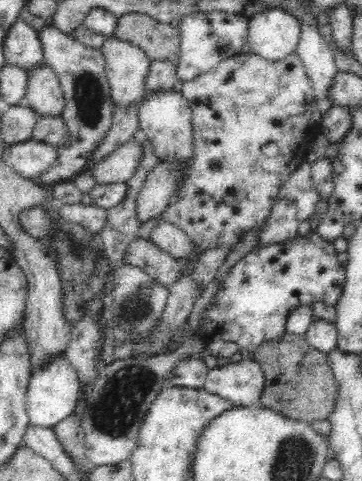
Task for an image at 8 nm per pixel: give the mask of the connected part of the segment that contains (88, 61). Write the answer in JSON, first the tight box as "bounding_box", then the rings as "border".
{"bounding_box":[36,23,115,186],"border":[[[47,23],[38,31],[39,41],[45,56],[45,61],[58,75],[61,89],[65,98],[65,108],[62,116],[67,123],[69,144],[59,149],[59,162],[49,168],[41,178],[36,179],[37,186],[55,186],[57,182],[73,180],[77,175],[88,170],[90,154],[110,129],[115,107],[111,103],[109,81],[105,73],[105,56],[101,49],[93,49],[69,37],[58,28]]]}

